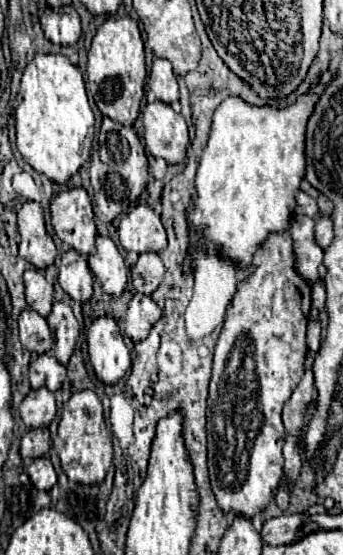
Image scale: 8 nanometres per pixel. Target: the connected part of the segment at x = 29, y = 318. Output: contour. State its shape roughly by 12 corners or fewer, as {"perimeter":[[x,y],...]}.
{"perimeter":[[33,309],[19,317],[19,339],[37,355],[51,351],[53,335]]}

